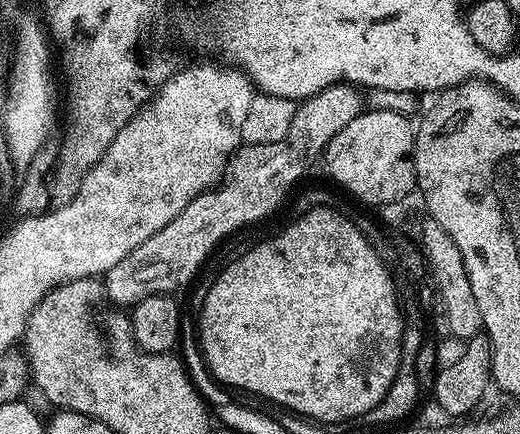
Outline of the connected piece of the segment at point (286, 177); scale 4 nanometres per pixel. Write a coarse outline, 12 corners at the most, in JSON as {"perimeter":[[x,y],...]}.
{"perimeter":[[243,143],[221,182],[105,276],[115,305],[175,293],[303,175],[291,144]]}

